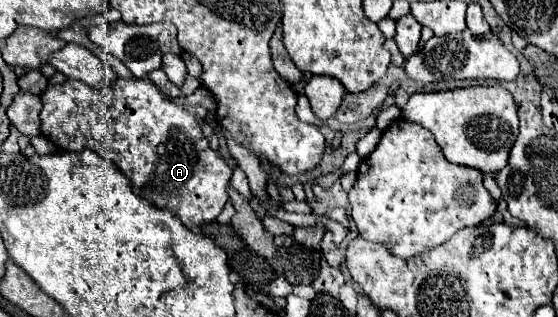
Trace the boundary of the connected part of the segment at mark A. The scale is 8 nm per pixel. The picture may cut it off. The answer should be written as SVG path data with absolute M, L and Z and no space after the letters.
M66 79L58 85L48 85L42 97L42 135L48 137L54 145L66 151L82 151L92 149L100 153L104 159L112 161L130 181L136 195L144 197L152 205L174 213L188 229L214 221L228 197L228 183L232 177L232 167L224 161L224 157L210 149L208 139L202 135L202 129L196 117L182 105L172 103L168 97L160 93L160 89L150 79L112 79L96 89L82 81Z

